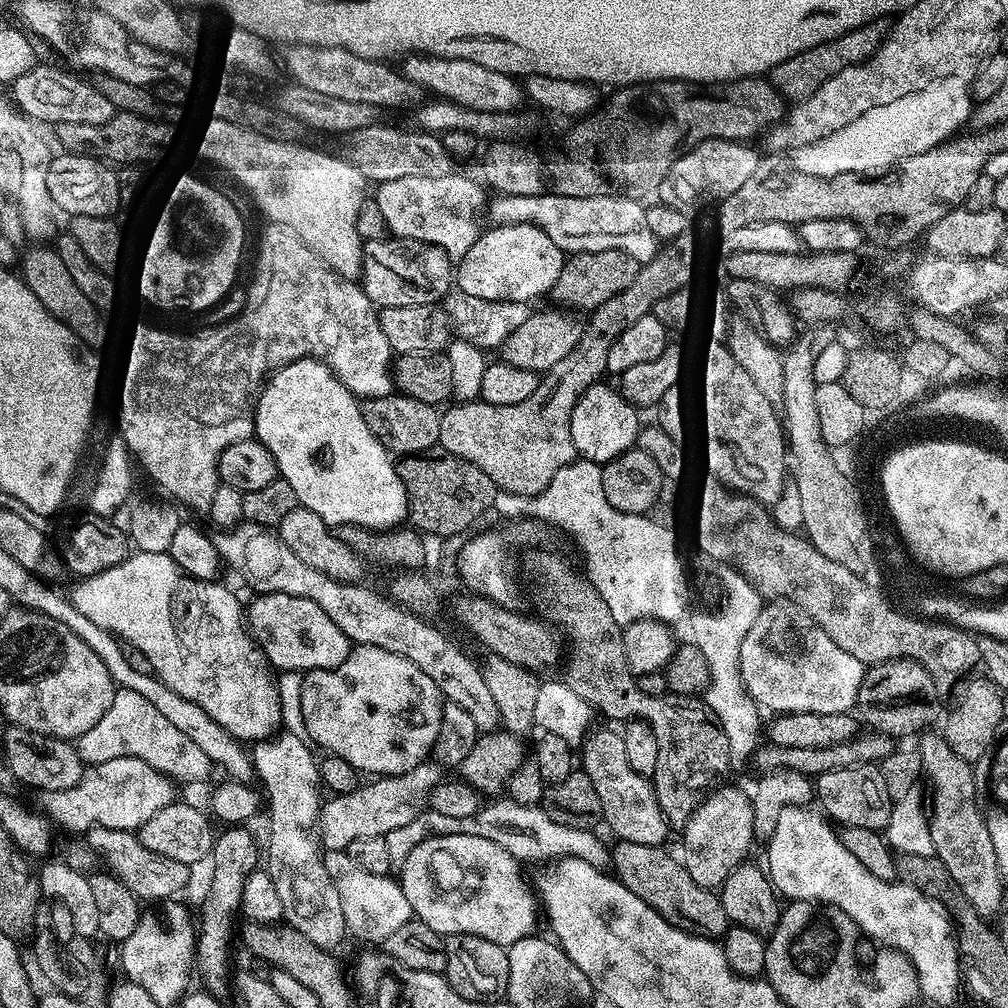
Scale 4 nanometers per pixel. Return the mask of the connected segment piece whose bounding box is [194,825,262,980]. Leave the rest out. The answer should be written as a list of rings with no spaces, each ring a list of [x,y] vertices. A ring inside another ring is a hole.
[[[233,825],[230,827],[227,827],[226,829],[223,829],[222,831],[224,831],[221,835],[220,833],[215,837],[215,840],[213,841],[213,845],[212,845],[212,855],[210,857],[210,864],[213,864],[213,868],[212,868],[212,874],[210,876],[210,882],[208,884],[208,892],[206,894],[206,898],[202,904],[202,908],[200,910],[200,924],[199,924],[199,920],[198,920],[198,931],[196,934],[196,955],[195,955],[195,961],[196,961],[196,966],[197,969],[200,971],[200,969],[202,970],[204,976],[206,979],[208,980],[218,980],[222,977],[225,976],[226,974],[226,962],[228,960],[228,946],[230,944],[230,924],[232,922],[232,914],[236,914],[239,909],[240,909],[240,902],[241,902],[241,898],[242,898],[242,891],[243,891],[243,887],[246,884],[246,880],[249,878],[250,873],[257,871],[257,868],[259,867],[259,860],[261,863],[262,860],[262,852],[260,849],[260,852],[258,850],[258,844],[253,836],[253,834],[249,831],[250,828],[246,827],[245,825]]]

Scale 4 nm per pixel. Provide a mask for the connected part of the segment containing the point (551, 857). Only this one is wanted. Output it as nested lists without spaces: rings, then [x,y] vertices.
[[[500,798],[492,804],[481,809],[481,812],[471,816],[470,818],[446,818],[442,814],[427,810],[418,814],[414,818],[414,822],[410,822],[406,826],[398,826],[398,830],[390,830],[390,834],[384,837],[387,848],[390,850],[390,858],[393,865],[399,866],[406,862],[406,858],[410,854],[410,850],[414,850],[414,846],[418,846],[418,842],[428,840],[432,836],[449,836],[450,834],[474,834],[478,838],[490,838],[490,842],[494,842],[498,846],[505,848],[511,856],[515,856],[521,862],[527,860],[540,860],[555,862],[562,856],[573,856],[579,860],[585,860],[597,866],[604,866],[609,863],[610,852],[604,844],[595,835],[595,831],[586,828],[571,828],[570,826],[562,826],[562,822],[554,822],[554,818],[550,818],[550,814],[546,814],[543,807],[527,807],[520,806],[509,798]]]

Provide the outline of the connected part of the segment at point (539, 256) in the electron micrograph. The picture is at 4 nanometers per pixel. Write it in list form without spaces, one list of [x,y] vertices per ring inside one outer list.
[[[530,223],[501,224],[483,231],[472,248],[459,260],[456,268],[457,289],[476,298],[486,298],[487,301],[522,301],[532,302],[532,299],[545,293],[547,295],[556,284],[561,273],[566,256],[561,249],[550,240],[540,227]]]

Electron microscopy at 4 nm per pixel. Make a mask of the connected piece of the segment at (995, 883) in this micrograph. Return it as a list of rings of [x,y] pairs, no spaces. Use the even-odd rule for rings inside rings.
[[[932,730],[923,733],[918,745],[923,775],[932,790],[932,804],[930,800],[928,813],[933,855],[946,866],[975,912],[988,918],[990,914],[997,915],[1003,909],[1004,878],[1000,875],[987,817],[978,804],[980,792],[975,786],[973,765],[956,754],[941,733],[934,733]]]

